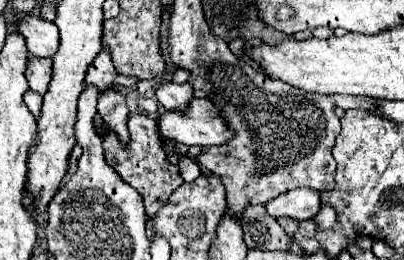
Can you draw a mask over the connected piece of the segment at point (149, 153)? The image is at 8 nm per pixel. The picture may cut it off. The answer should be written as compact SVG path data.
M134 114L128 118L128 130L130 130L130 146L124 148L112 132L106 132L104 136L104 150L106 150L106 162L120 174L124 182L128 182L132 188L136 188L144 200L146 214L154 216L158 208L162 208L170 194L184 182L178 166L172 166L166 160L166 152L162 148L162 140L158 138L156 120L144 114Z

